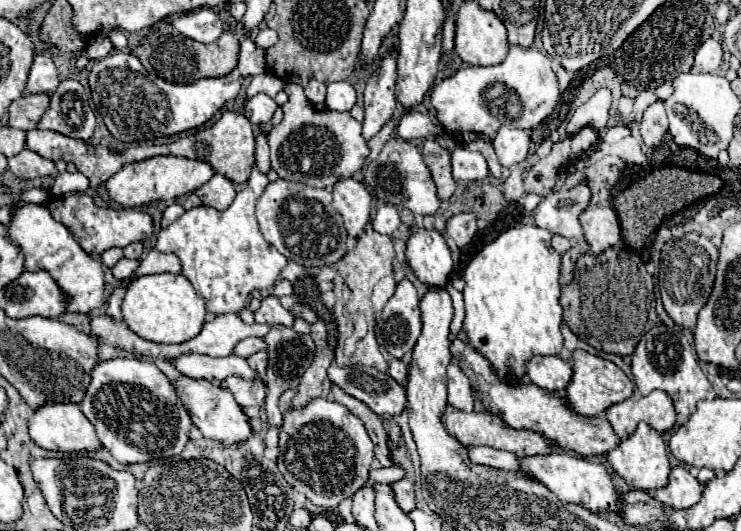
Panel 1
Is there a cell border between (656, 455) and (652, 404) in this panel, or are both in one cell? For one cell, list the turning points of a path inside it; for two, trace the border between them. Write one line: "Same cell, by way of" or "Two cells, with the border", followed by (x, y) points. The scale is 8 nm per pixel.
Two cells, with the border (621, 441), (630, 438), (636, 431), (638, 424), (643, 421), (648, 426), (654, 428), (654, 430), (660, 432), (660, 434), (663, 434)

